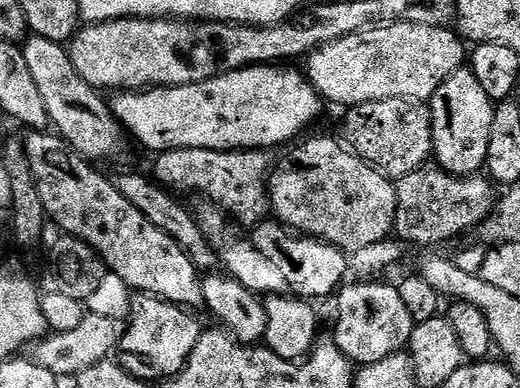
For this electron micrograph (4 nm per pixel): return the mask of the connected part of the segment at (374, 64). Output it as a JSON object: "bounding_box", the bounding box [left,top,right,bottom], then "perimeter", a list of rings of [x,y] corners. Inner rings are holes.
{"bounding_box":[305,24,468,108],"perimeter":[[[392,24],[392,28],[376,28],[353,34],[327,46],[322,46],[309,55],[305,77],[327,103],[335,102],[341,108],[359,106],[365,102],[380,100],[404,100],[415,104],[429,103],[430,98],[457,70],[463,69],[468,50],[463,39],[450,28],[428,28],[420,24]]]}

